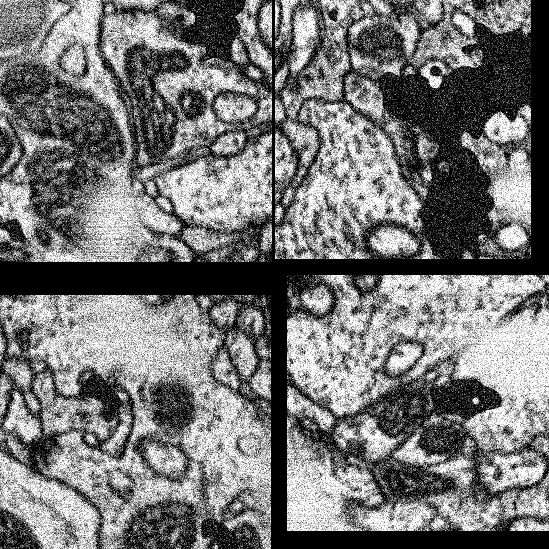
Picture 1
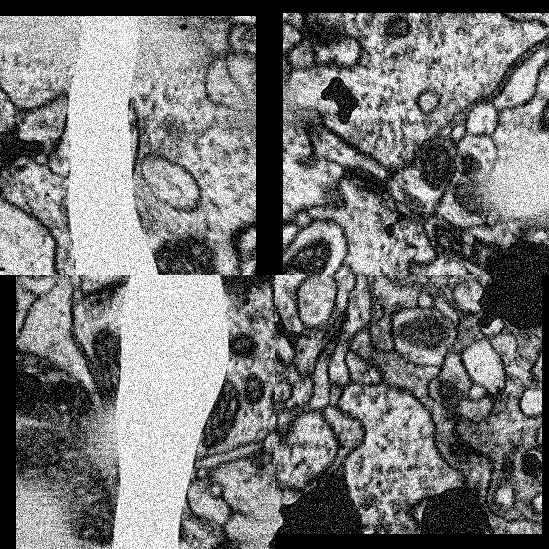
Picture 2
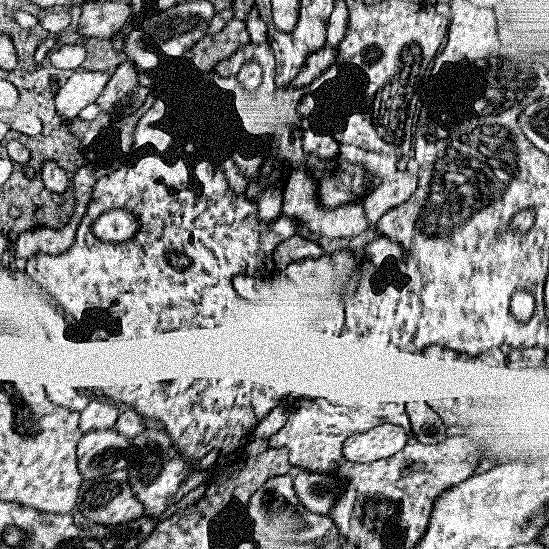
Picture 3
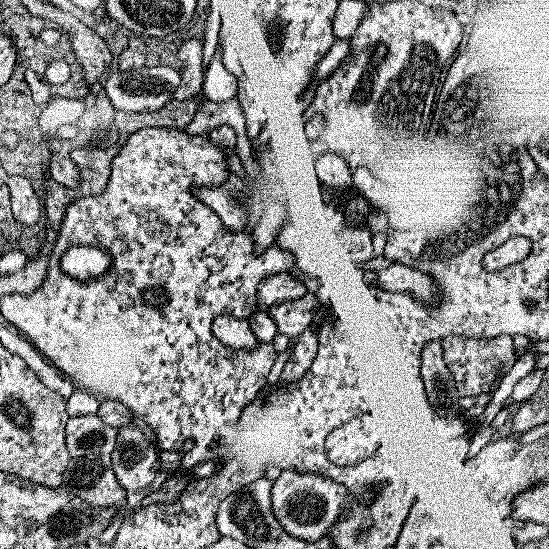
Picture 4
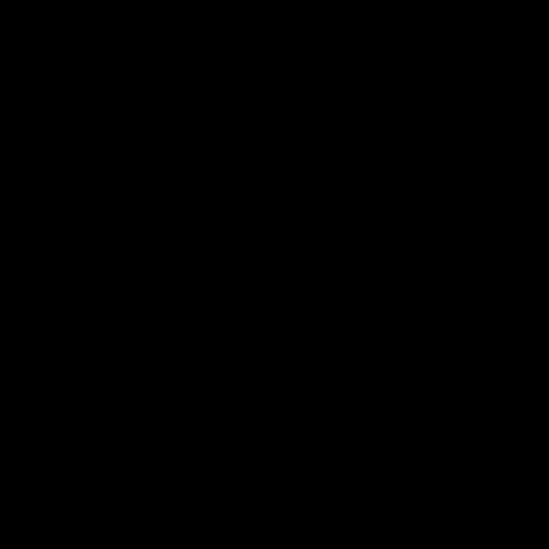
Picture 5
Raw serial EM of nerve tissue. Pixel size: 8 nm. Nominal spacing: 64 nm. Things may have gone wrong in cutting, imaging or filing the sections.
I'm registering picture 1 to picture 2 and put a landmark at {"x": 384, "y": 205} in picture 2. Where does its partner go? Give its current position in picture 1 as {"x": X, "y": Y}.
{"x": 331, "y": 458}

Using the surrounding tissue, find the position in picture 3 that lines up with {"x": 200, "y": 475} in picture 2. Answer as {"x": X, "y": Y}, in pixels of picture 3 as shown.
{"x": 400, "y": 167}

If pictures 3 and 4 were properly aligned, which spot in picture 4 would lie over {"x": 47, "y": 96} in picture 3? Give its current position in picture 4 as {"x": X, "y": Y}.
{"x": 32, "y": 109}

